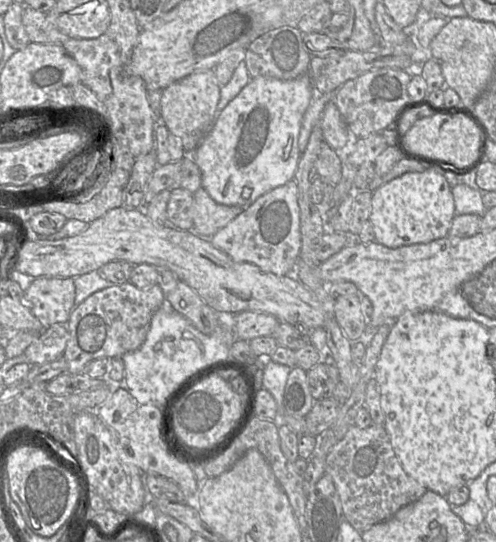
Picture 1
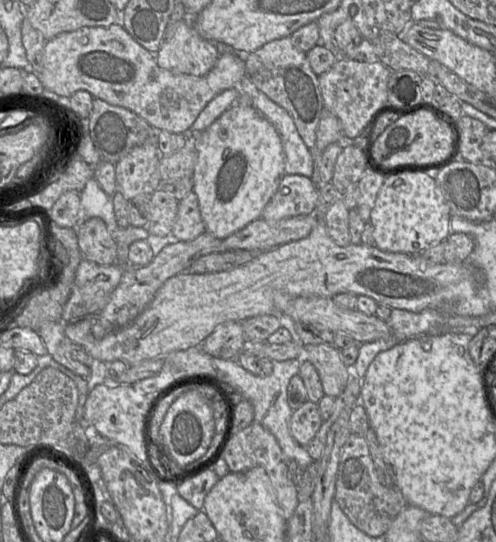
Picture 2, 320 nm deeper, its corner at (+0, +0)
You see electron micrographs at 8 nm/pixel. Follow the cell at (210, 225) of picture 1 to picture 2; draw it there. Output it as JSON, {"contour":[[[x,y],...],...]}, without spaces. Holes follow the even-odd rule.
{"contour":[[[191,191],[178,202],[178,211],[171,232],[171,239],[190,241],[206,232],[202,220],[198,197]]]}

